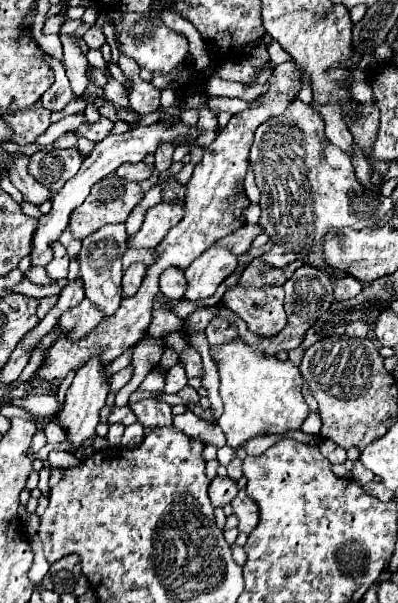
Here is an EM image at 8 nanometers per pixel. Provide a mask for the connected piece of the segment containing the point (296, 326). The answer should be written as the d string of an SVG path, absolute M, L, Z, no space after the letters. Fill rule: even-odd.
M302 265L300 269L296 269L296 273L284 283L284 291L286 291L284 309L286 309L286 315L288 315L288 323L286 323L286 327L276 337L260 337L260 335L248 331L244 321L240 321L236 315L232 315L226 307L218 309L218 317L228 317L230 321L236 321L240 337L244 341L248 341L248 345L256 345L256 349L260 349L262 353L276 355L280 351L292 351L292 349L296 349L302 343L306 331L318 321L318 317L328 311L328 307L334 301L334 295L332 295L332 281L326 275L326 271L318 269L318 267L310 267L310 265Z

